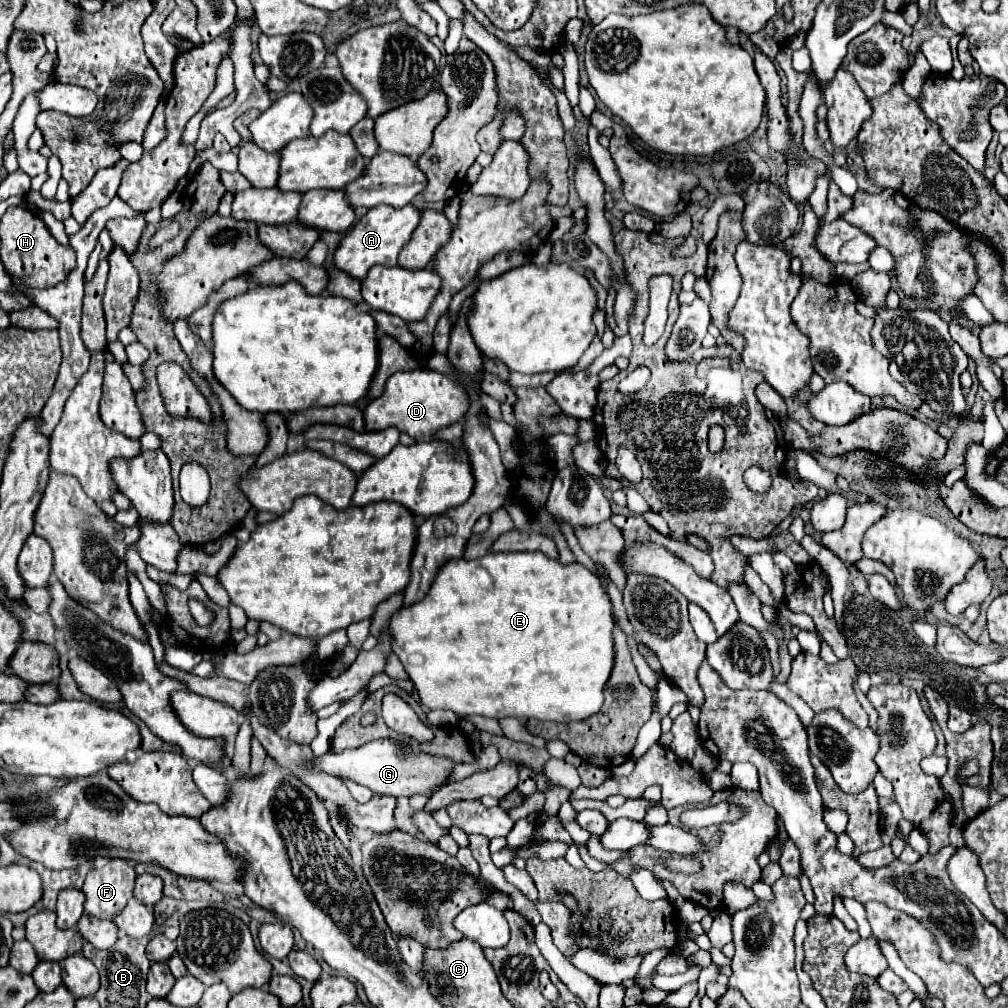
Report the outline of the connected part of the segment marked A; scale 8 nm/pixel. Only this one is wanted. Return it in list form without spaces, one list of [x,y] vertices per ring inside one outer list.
[[[406,205],[402,209],[396,207],[372,207],[340,241],[336,253],[334,253],[334,263],[338,269],[346,271],[352,277],[364,279],[368,269],[374,265],[384,265],[384,267],[394,267],[396,257],[402,251],[402,247],[410,241],[414,229],[420,223],[422,209],[414,205]]]

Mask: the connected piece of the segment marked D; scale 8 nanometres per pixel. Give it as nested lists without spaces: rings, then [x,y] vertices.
[[[416,369],[394,373],[386,391],[372,399],[366,409],[366,431],[382,431],[386,427],[398,427],[406,431],[414,441],[430,441],[440,429],[462,421],[466,415],[466,407],[470,407],[470,399],[466,399],[466,391],[462,391],[458,381],[452,381],[448,375],[442,375],[432,369]]]

